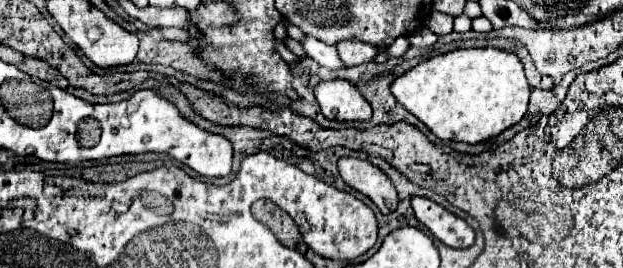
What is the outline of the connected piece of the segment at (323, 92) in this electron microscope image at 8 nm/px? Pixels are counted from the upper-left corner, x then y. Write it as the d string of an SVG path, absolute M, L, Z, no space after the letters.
M329 80L315 86L315 98L325 118L339 122L365 122L371 120L371 104L347 80Z

